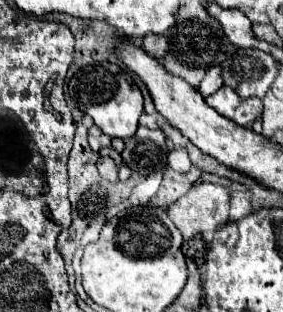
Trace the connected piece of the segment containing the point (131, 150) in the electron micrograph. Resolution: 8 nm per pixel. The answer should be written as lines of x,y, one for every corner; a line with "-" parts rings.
139,126
135,136
125,140
125,150
121,156
133,172
139,172
143,176
149,176
155,170
163,170
167,164
163,132

